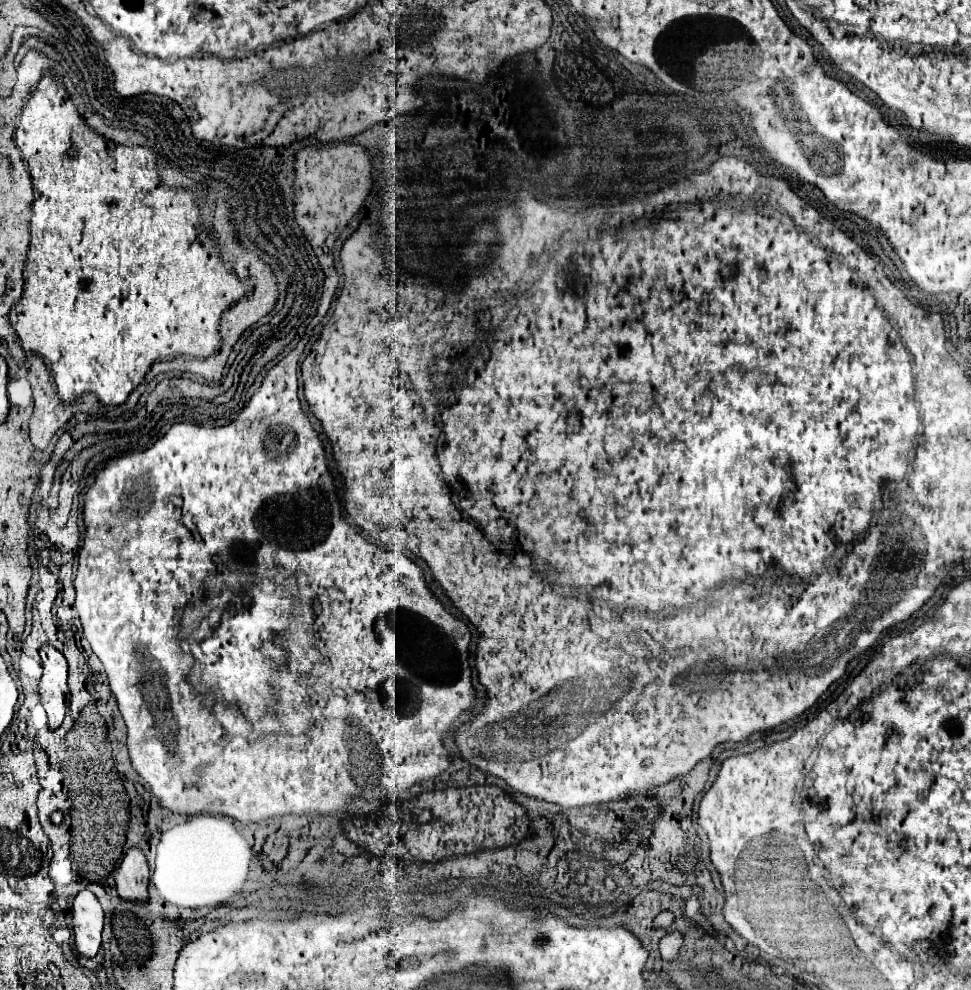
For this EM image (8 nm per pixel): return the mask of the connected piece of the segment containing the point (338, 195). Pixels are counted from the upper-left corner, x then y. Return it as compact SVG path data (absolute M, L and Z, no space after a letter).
M336 144L336 146L308 146L302 148L294 158L294 220L302 228L304 238L312 244L318 262L324 272L324 288L320 296L320 310L312 320L312 326L326 314L336 286L338 274L334 270L332 246L340 232L346 228L348 220L360 210L364 198L372 186L370 160L366 150L356 144Z

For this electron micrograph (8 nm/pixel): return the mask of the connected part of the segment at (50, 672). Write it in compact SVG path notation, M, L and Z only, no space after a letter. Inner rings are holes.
M44 644L40 648L42 678L40 678L40 702L48 712L48 726L56 730L68 710L68 664L62 652L54 646Z

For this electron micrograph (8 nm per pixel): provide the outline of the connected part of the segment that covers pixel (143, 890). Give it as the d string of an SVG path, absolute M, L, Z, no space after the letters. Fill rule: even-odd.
M130 848L122 864L118 866L114 880L120 898L144 904L148 900L148 880L150 880L150 870L144 852L138 848Z

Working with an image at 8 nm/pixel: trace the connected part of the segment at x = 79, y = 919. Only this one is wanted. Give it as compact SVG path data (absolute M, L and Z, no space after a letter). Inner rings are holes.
M90 890L78 892L72 906L72 930L74 946L82 956L96 956L100 948L100 932L104 924L104 912L100 902Z

